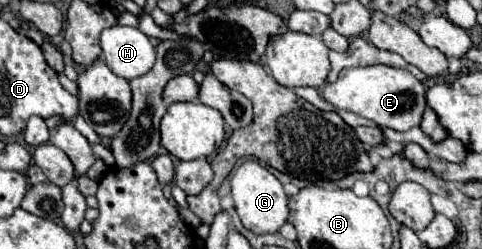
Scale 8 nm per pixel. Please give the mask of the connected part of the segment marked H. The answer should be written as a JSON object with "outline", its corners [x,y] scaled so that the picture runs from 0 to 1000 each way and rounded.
{"outline":[[[226,108],[210,133],[218,261],[255,317],[301,301],[322,253],[322,181],[284,108]]]}

